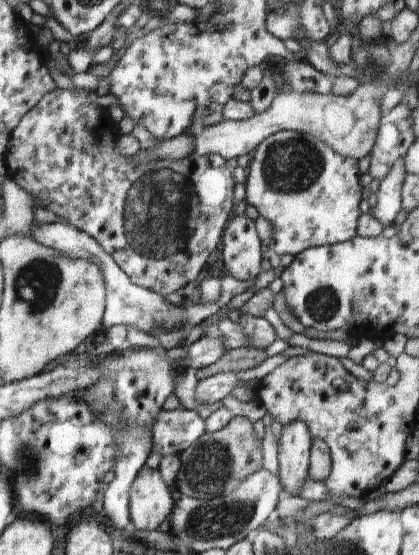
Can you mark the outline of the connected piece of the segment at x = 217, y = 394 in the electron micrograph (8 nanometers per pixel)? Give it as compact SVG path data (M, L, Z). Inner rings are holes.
M236 372L219 373L197 382L194 393L195 400L199 404L214 407L218 401L222 401L226 395L242 382L236 377Z

